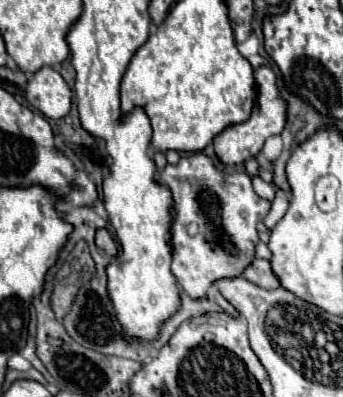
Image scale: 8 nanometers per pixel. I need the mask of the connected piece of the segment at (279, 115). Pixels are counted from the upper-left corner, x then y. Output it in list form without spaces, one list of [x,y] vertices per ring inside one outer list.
[[[259,67],[259,69],[255,69],[255,81],[257,81],[257,89],[259,89],[259,99],[257,99],[257,109],[253,111],[253,115],[243,123],[229,125],[213,141],[215,153],[221,159],[221,163],[225,163],[225,165],[239,165],[239,163],[245,163],[249,157],[255,157],[261,151],[265,139],[271,135],[279,135],[285,127],[287,103],[279,95],[275,73],[269,67]]]

